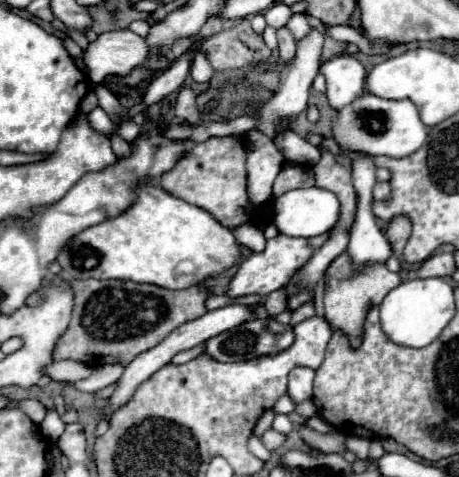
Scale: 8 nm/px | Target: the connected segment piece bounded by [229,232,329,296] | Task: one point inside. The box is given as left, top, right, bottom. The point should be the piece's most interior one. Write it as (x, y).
(262, 273)

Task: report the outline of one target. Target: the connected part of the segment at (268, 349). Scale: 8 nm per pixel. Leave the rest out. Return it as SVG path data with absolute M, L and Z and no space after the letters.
M249 320L249 322L243 322L241 326L235 326L227 332L221 332L219 336L211 338L207 342L207 348L205 348L205 354L219 360L219 362L241 362L241 360L247 360L247 358L257 358L257 356L273 356L273 354L279 354L283 350L287 350L291 344L295 342L295 332L293 332L293 326L289 324L281 324L281 322L275 322L275 320Z

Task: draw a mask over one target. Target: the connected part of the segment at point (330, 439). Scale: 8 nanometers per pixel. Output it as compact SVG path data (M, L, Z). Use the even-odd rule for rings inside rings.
M301 426L299 430L303 442L315 450L321 452L345 452L345 436L335 432L335 434L319 434L307 426Z

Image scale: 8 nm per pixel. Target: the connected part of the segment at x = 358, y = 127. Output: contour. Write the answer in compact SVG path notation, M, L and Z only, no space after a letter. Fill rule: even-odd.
M373 94L355 98L349 106L341 108L333 118L333 138L347 152L361 152L369 156L405 158L419 150L427 138L429 128L421 122L419 112L409 100L383 100ZM373 122L379 122L379 130L373 130Z

